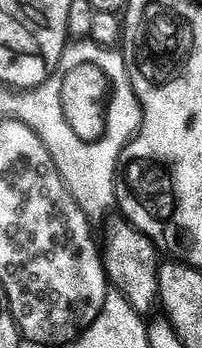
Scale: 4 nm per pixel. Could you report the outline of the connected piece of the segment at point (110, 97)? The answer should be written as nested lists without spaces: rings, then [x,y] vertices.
[[[109,88],[102,100],[105,110],[108,112],[104,114],[104,123],[99,136],[92,140],[79,135],[66,114],[60,117],[24,117],[20,122],[22,125],[30,126],[32,132],[40,136],[42,143],[50,151],[56,169],[60,172],[67,196],[75,199],[80,212],[85,213],[89,219],[104,216],[107,218],[117,208],[118,174],[116,164],[123,149],[136,136],[143,121],[143,111],[140,109],[139,101],[132,89],[124,89],[124,93],[121,93]]]

